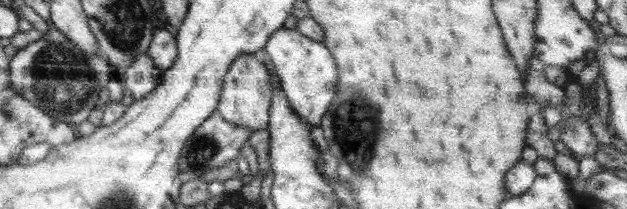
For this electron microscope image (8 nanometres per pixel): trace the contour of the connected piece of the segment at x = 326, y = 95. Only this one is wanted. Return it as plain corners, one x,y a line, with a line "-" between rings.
284,26
270,36
263,49
274,65
281,90
285,93
292,110
308,123
319,126
334,100
338,84
336,63
330,51
322,42
313,41
297,29
290,30

